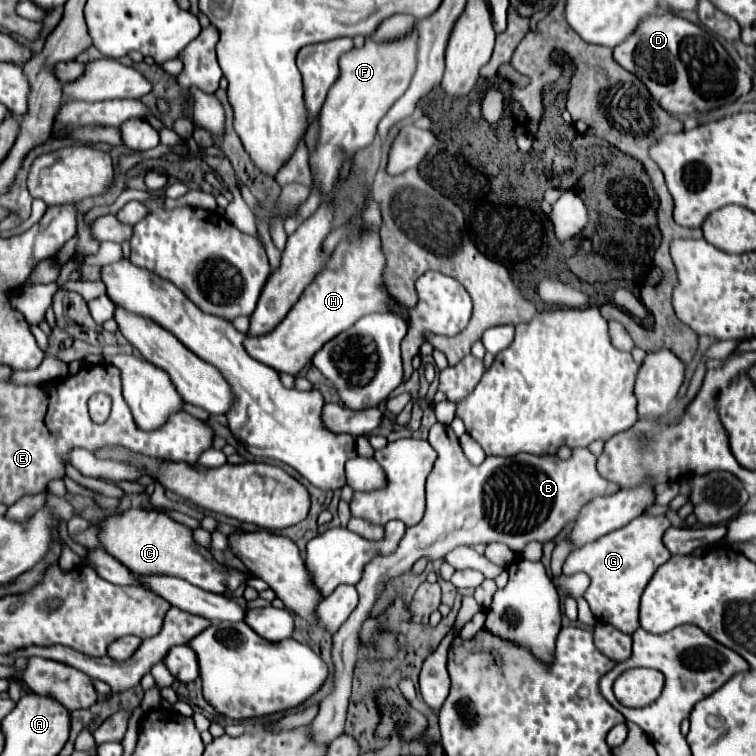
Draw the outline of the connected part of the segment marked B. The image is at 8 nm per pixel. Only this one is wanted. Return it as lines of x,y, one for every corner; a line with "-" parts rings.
436,423
430,429
428,443
436,449
438,459
426,481
424,519
418,525
406,529
394,553
378,555
364,567
362,579
356,585
360,603
352,611
352,615
342,623
342,627
334,633
334,691
320,703
320,711
310,725
310,739
316,743
332,743
344,731
346,707
352,685
352,669
356,663
358,649
362,645
360,631
364,621
370,619
372,607
388,581
410,571
418,559
442,559
448,551
452,551
458,545
488,545
498,541
506,543
512,551
522,551
522,547
528,541
552,541
568,523
568,519
576,515
576,507
580,507
580,503
588,503
592,495
612,495
620,489
616,483
604,479
598,473
598,457
588,447
572,449
572,457
566,461
558,459
556,455
520,453
516,457
488,457
482,465
474,467
464,457
458,437
452,433
448,425

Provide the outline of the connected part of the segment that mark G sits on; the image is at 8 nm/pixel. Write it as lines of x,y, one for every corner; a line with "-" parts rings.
640,515
632,519
626,527
616,529
600,537
596,543
582,547
582,551
568,555
564,563
564,575
574,575
582,571
590,577
590,585
584,593
584,599
590,603
590,609
596,619
610,623
624,633
634,633
640,627
640,595
652,579
654,571
670,559
670,553
662,543
662,535
668,527
670,521
666,515

